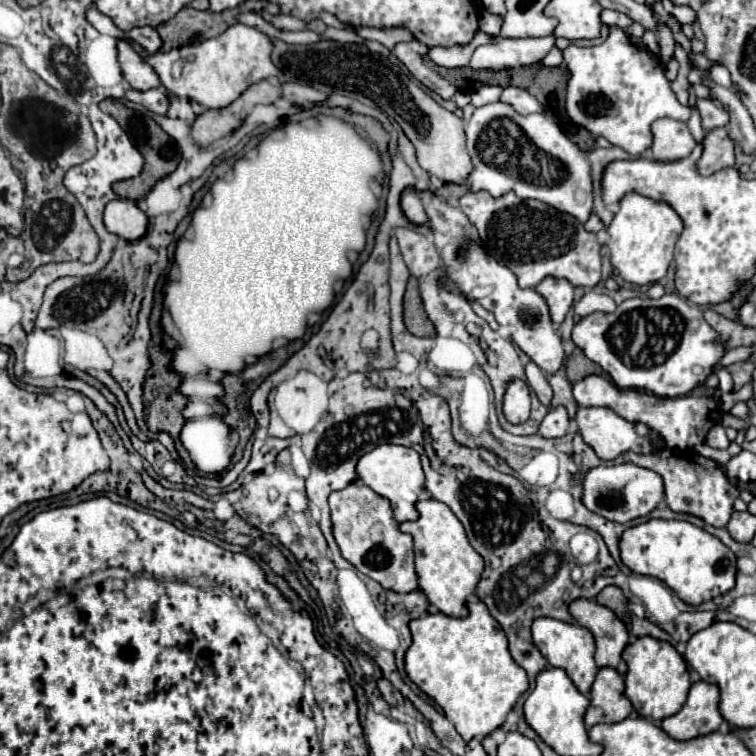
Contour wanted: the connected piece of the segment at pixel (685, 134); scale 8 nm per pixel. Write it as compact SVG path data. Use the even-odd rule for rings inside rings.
M660 118L652 124L652 152L654 160L680 160L694 150L696 140L692 138L684 122L672 118Z

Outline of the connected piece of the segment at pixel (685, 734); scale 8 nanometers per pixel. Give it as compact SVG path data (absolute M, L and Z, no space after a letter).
M696 682L688 692L688 700L682 710L670 718L664 718L660 726L674 740L690 740L702 734L712 734L724 720L718 712L718 700L718 686Z

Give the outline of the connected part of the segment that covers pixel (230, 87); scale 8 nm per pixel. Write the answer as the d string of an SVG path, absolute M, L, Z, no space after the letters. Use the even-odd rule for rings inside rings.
M244 24L230 26L218 38L210 38L200 44L188 44L166 54L160 51L150 54L132 40L128 40L128 44L156 70L162 86L170 94L198 102L204 108L226 108L254 82L281 74L270 60L270 38L266 34L260 34L256 28Z

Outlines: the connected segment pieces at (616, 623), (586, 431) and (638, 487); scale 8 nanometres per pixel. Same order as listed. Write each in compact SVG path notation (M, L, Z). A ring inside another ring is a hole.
M584 598L574 600L568 610L582 628L592 632L596 640L596 664L600 668L610 666L624 676L626 664L622 660L622 650L628 646L630 638L624 622L610 608Z
M578 408L574 420L582 440L600 460L614 460L628 450L636 454L654 452L652 444L636 434L634 424L626 422L610 408Z
M624 462L618 466L596 466L590 468L584 476L584 492L582 492L582 504L604 516L606 520L626 524L630 520L636 520L640 516L648 516L662 500L664 500L664 484L662 476L654 470L634 466L632 462Z

